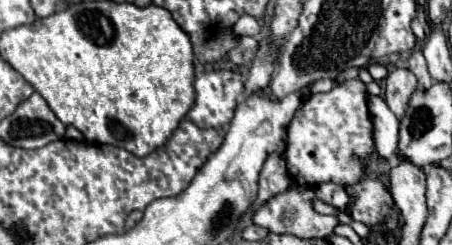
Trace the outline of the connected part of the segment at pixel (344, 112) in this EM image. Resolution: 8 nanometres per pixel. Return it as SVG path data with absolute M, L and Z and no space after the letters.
M354 79L344 81L328 93L310 95L302 103L288 127L286 163L292 181L300 187L316 187L324 181L350 185L362 177L372 149L374 139L366 105L366 85Z

